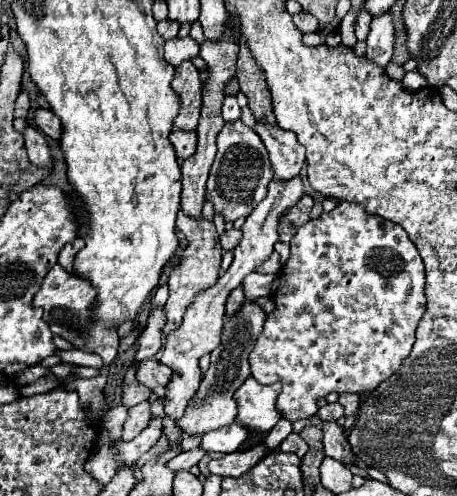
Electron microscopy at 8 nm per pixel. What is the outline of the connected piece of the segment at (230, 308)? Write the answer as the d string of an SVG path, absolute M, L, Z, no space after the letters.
M237 287L237 289L229 295L229 299L227 299L227 311L225 311L227 319L231 319L231 317L241 309L241 305L243 305L243 303L245 303L243 291L241 291L241 287Z

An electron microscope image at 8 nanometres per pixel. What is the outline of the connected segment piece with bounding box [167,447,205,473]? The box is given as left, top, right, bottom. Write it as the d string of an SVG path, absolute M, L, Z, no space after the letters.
M197 447L197 449L191 449L191 451L183 451L183 453L179 453L177 457L173 457L173 459L167 463L167 467L169 467L173 473L177 473L177 471L189 471L193 465L197 465L197 463L201 461L203 455L205 455L205 451L201 451L199 447Z

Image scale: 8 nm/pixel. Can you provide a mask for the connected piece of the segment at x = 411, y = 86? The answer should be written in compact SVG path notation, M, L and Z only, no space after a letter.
M409 71L409 73L405 73L405 77L403 77L401 83L403 83L403 87L405 87L407 91L419 91L419 89L423 89L423 87L427 85L425 77L419 75L417 71Z

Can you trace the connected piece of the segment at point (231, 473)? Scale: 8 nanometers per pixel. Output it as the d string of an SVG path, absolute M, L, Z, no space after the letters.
M257 445L253 449L247 451L237 451L237 453L229 453L221 459L211 459L207 469L213 475L221 475L221 477L239 477L245 471L249 471L255 463L259 463L269 451L263 445Z

